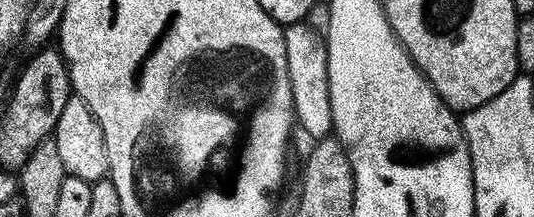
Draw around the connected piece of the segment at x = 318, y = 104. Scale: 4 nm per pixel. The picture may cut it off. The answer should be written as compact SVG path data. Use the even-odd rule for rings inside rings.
M303 22L301 24L288 24L285 25L282 37L284 38L284 50L288 54L288 82L292 82L292 102L294 103L294 119L297 127L303 128L308 135L314 136L313 138L326 138L331 135L334 123L332 122L332 102L330 101L330 87L328 86L328 54L326 53L325 39L314 28L309 28L309 23Z

